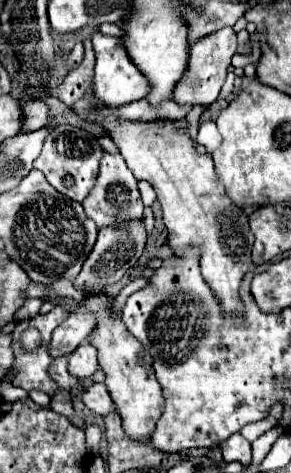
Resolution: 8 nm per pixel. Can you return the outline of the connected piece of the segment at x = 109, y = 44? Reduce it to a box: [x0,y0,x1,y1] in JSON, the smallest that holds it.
[91,33,151,107]

